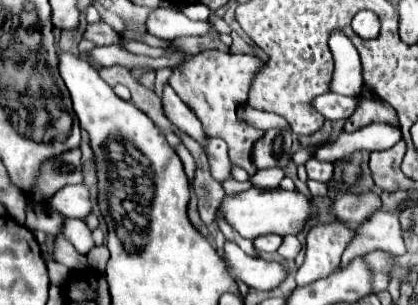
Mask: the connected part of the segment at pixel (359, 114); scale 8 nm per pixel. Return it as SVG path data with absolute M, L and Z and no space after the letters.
M363 98L359 102L359 106L355 108L353 116L345 120L343 130L345 132L355 132L355 130L359 130L359 128L363 128L363 126L367 126L371 122L389 122L389 124L395 124L395 126L399 124L397 114L389 104L385 104L381 100Z

